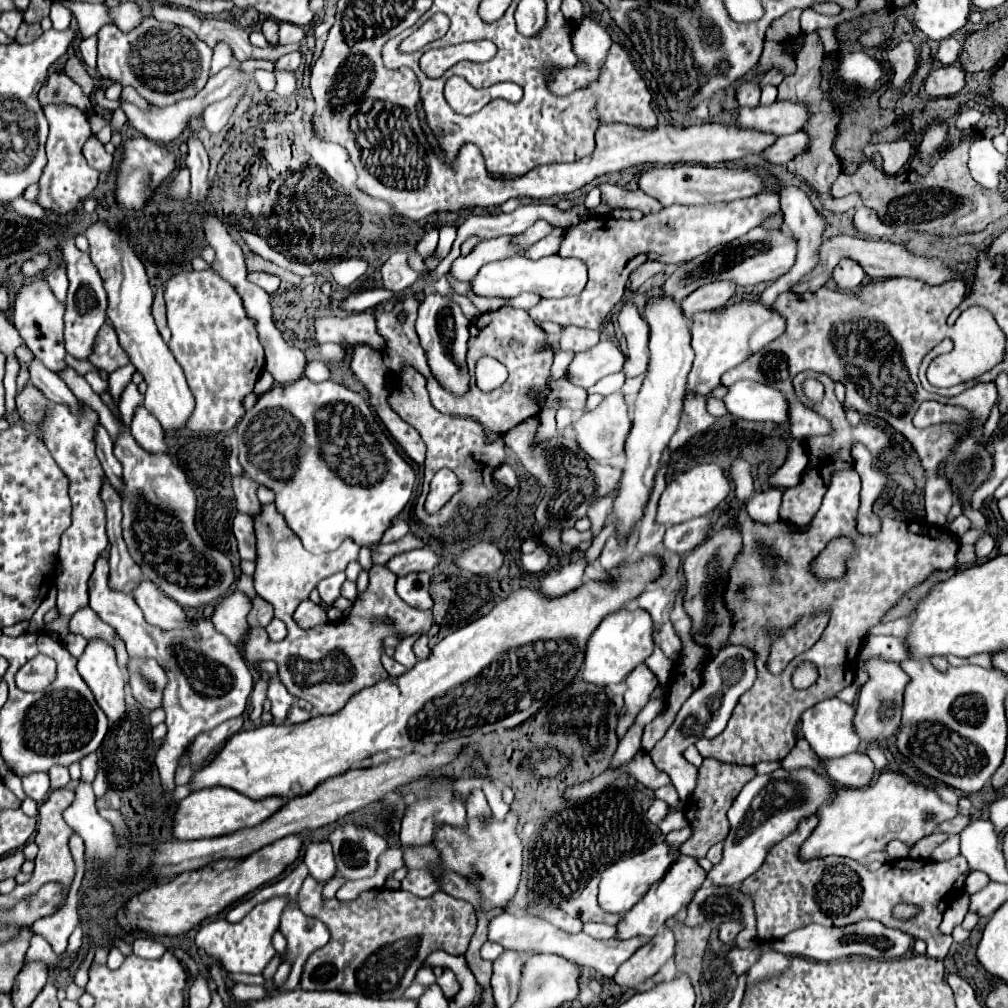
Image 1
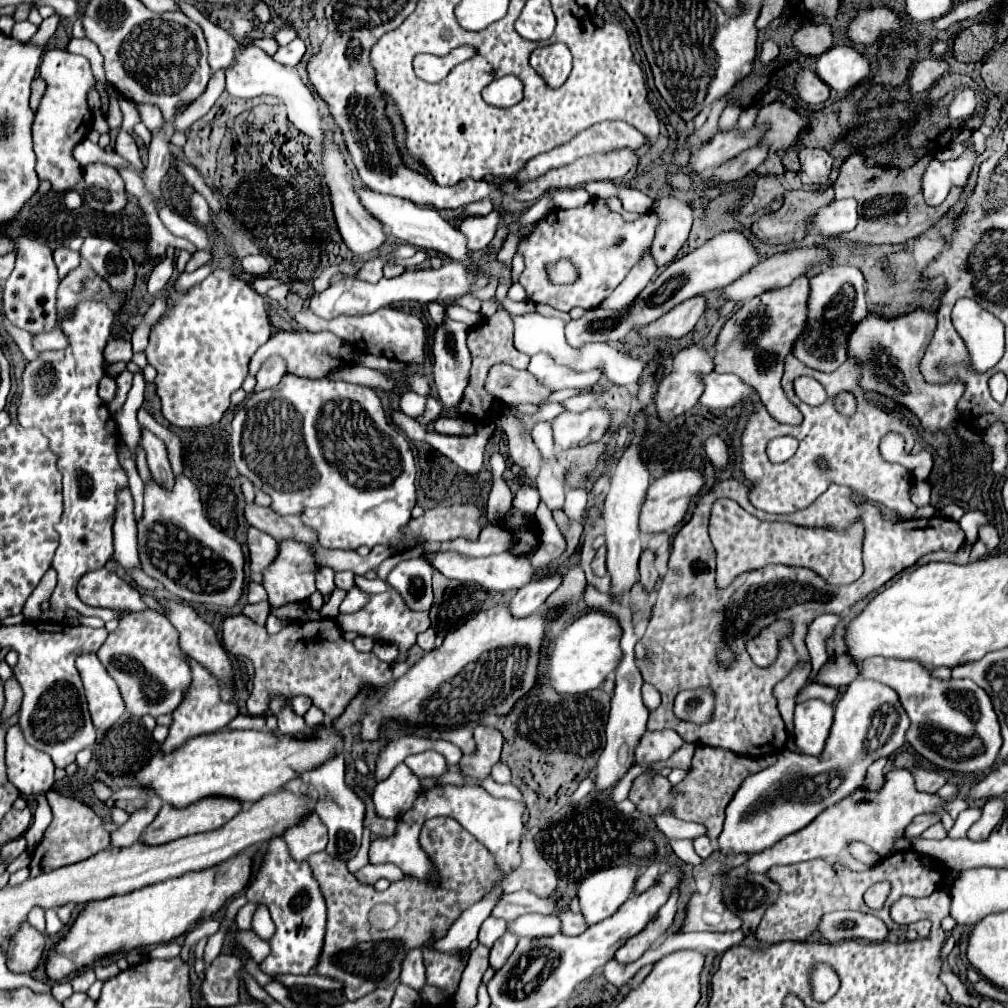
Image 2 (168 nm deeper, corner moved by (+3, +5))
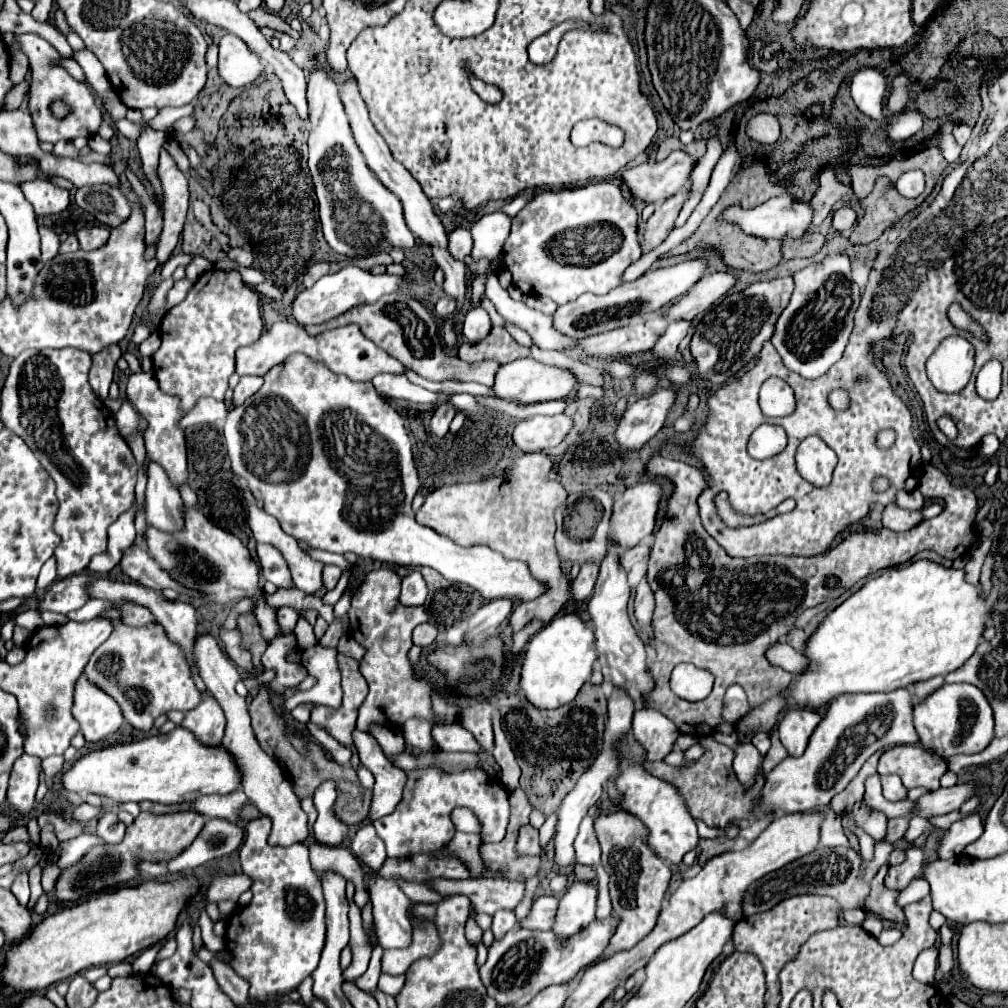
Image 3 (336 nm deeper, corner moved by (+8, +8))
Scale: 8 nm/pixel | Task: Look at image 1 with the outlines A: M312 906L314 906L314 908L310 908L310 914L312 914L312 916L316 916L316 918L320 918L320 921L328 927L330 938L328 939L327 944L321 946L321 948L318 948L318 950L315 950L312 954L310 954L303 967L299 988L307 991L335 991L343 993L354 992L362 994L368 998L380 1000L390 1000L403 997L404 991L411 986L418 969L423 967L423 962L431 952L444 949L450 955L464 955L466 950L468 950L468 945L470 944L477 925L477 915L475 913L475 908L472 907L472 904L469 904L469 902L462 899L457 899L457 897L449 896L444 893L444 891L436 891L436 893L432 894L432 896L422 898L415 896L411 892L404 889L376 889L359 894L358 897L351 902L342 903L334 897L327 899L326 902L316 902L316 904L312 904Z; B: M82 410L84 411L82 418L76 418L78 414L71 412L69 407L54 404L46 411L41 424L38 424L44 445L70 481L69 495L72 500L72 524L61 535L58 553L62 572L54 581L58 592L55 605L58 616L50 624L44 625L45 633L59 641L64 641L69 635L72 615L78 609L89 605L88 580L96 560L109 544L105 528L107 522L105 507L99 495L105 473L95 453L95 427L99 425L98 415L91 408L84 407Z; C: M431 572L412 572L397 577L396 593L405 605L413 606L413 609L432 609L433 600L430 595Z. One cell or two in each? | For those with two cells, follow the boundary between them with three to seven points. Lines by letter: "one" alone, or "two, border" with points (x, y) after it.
A: one
B: one
C: one

